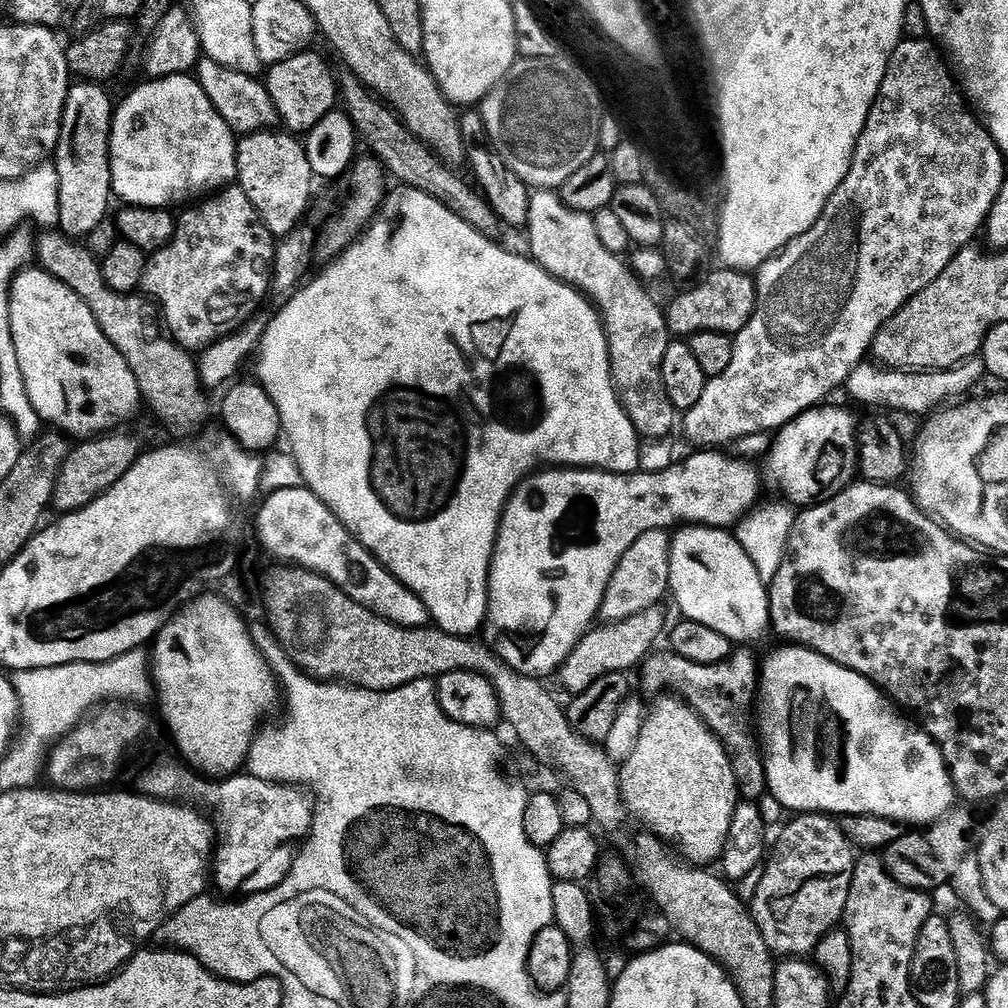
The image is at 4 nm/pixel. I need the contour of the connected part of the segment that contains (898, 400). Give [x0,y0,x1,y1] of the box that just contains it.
[844,355,986,417]

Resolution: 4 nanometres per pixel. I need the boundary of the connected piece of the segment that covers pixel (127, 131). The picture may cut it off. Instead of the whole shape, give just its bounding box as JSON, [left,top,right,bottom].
[110,74,238,209]

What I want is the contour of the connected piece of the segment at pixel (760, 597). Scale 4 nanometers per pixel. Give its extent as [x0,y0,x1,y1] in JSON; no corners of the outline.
[668,526,770,646]

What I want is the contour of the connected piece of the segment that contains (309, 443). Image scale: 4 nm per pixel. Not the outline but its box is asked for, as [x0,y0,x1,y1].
[256,187,642,638]

